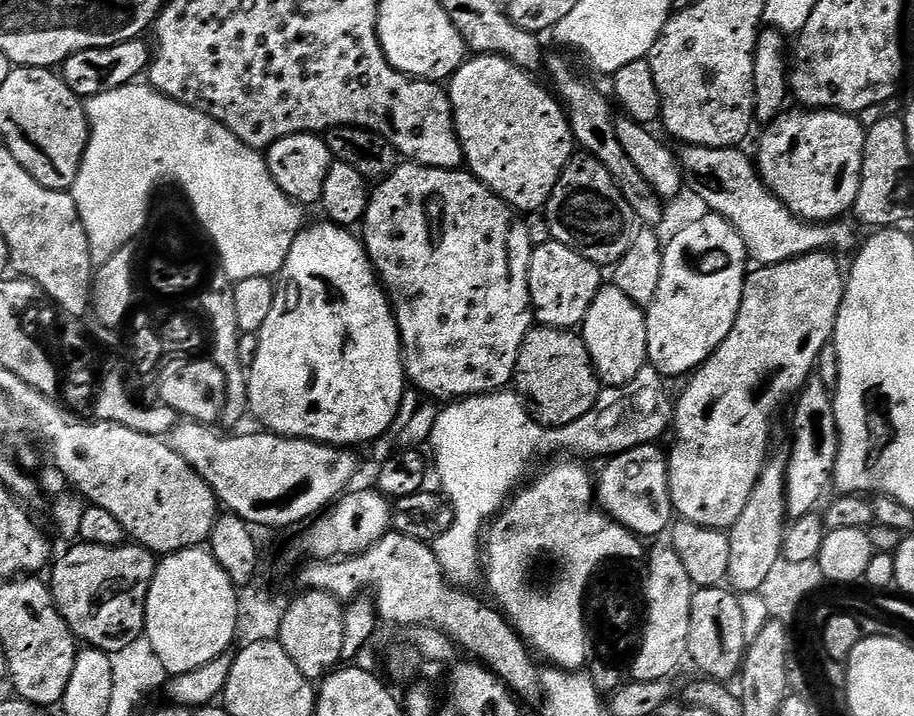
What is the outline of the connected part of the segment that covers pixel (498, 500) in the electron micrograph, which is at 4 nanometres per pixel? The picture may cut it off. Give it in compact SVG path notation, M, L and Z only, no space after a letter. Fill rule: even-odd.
M646 366L628 384L620 388L605 387L600 393L598 402L590 410L590 414L582 414L578 422L568 424L564 428L549 428L535 419L529 405L515 391L501 390L487 392L481 396L466 396L462 400L449 403L430 424L430 451L434 461L434 472L440 475L440 484L444 487L443 495L450 501L452 525L439 533L434 540L436 557L449 580L457 586L472 586L482 576L482 537L486 525L503 509L510 497L521 487L524 475L532 464L532 459L544 452L560 452L563 448L576 448L575 455L604 456L611 458L630 450L634 446L657 443L664 431L674 424L674 404L668 401L668 392L664 389L665 377L655 368Z

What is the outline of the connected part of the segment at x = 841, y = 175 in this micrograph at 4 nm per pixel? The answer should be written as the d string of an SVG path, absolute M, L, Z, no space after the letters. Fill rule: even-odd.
M839 110L785 111L763 129L758 171L768 189L805 222L847 217L856 207L864 169L865 125Z

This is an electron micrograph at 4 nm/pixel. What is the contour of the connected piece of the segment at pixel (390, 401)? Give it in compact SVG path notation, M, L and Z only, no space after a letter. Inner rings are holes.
M323 222L324 224L312 224L300 229L294 240L294 246L290 248L290 254L286 256L286 262L282 266L282 270L278 273L278 283L276 284L276 297L274 298L274 307L270 309L270 315L266 318L266 322L262 325L262 330L255 337L256 340L256 357L252 360L252 368L247 369L248 373L248 407L251 415L256 415L261 420L263 427L267 431L275 432L277 436L291 436L298 440L314 440L317 444L334 444L337 446L356 446L352 444L368 444L371 440L376 440L379 436L384 436L388 432L388 427L396 420L396 415L400 412L400 403L404 400L404 384L406 385L406 373L404 371L404 349L400 343L400 327L396 325L396 313L392 307L392 301L389 300L387 292L384 291L384 285L380 282L380 277L376 275L376 269L372 266L372 260L368 257L368 249L364 247L363 239L359 235L356 236L355 231L349 230L347 227L333 224L331 222Z

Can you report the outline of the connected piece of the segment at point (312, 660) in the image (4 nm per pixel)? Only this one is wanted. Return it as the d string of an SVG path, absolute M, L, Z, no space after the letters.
M304 590L301 593L296 601L289 603L278 639L294 666L302 670L305 678L316 682L341 663L345 605L330 592Z

